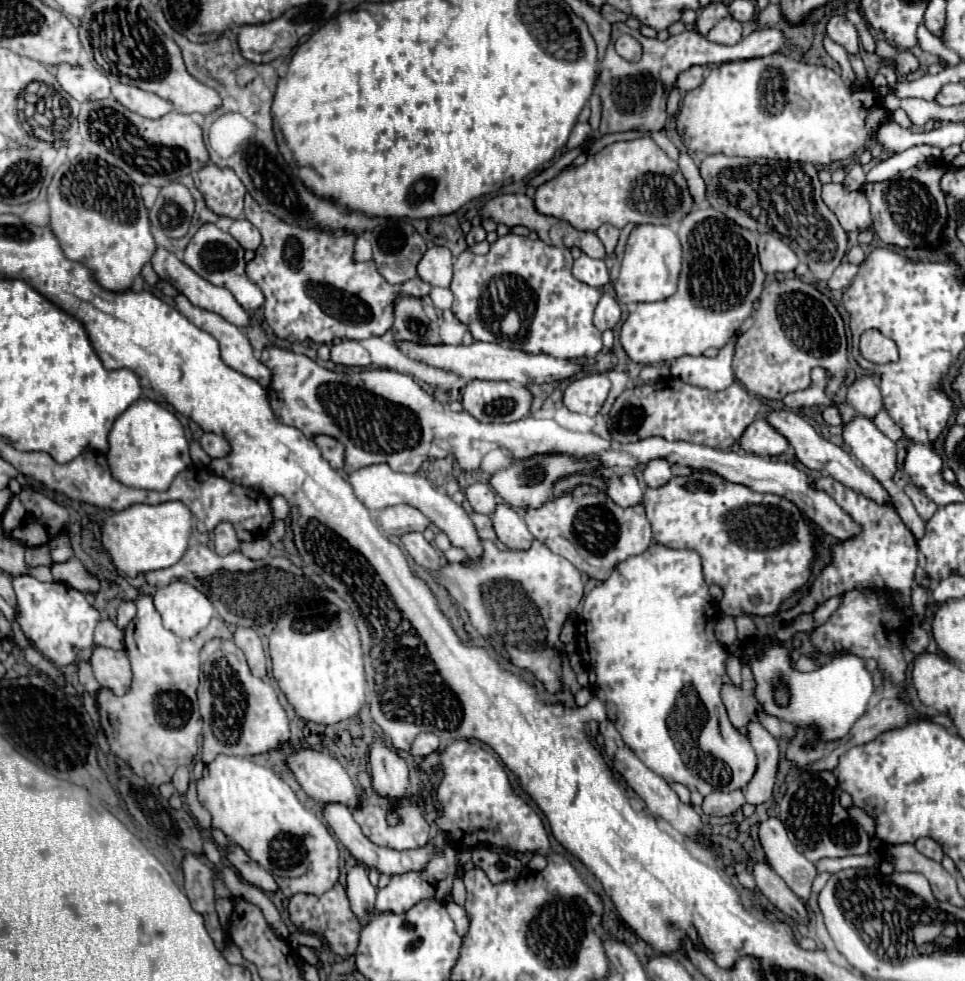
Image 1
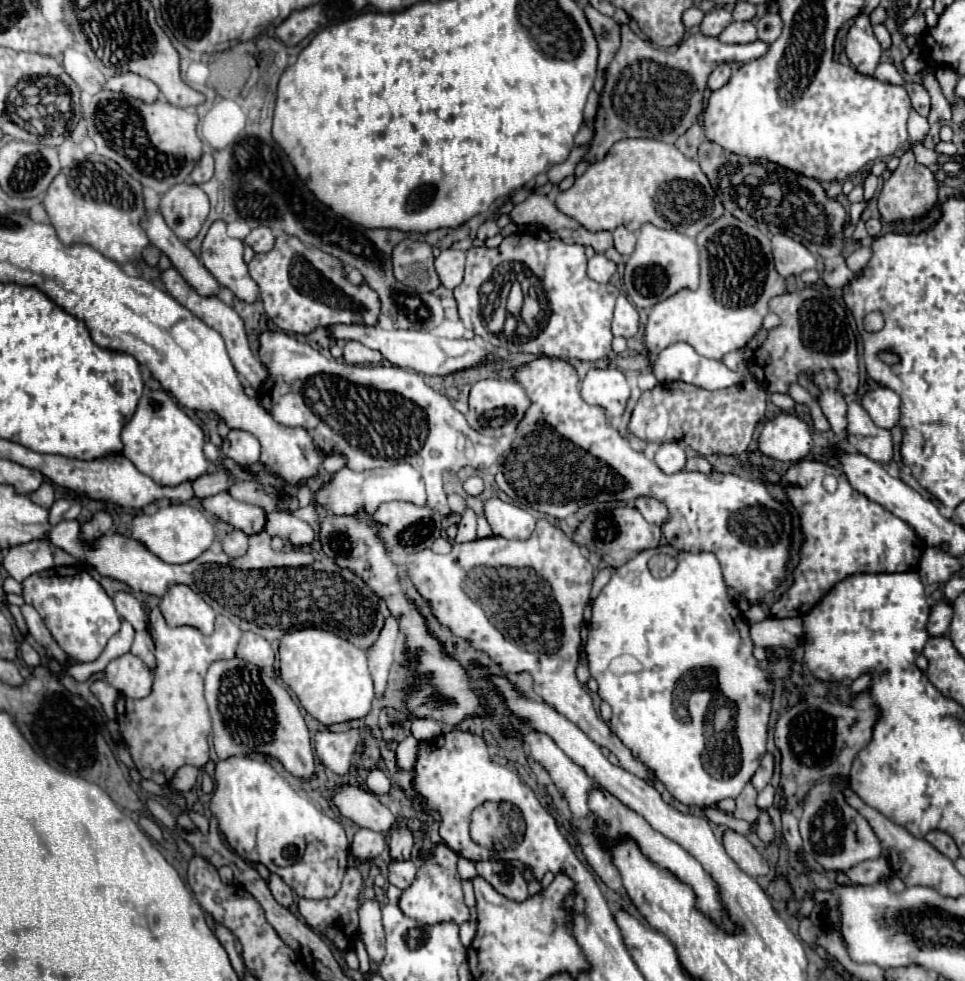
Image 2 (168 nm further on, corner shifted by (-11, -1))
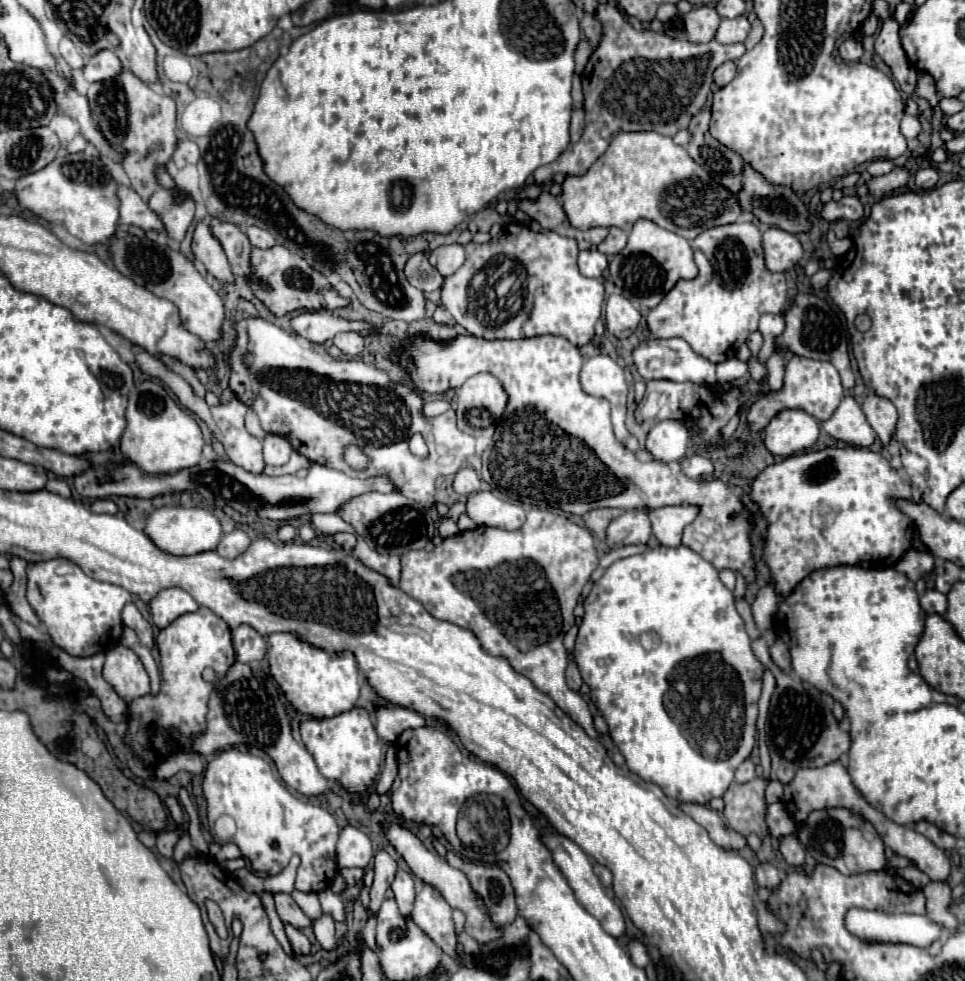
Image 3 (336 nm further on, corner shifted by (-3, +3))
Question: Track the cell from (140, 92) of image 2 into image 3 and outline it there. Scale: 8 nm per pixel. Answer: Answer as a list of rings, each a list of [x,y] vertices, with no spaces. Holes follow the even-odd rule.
[[[106,51],[106,53],[98,53],[98,57],[92,57],[90,63],[84,67],[84,77],[86,81],[94,83],[94,81],[108,81],[108,79],[114,79],[116,75],[120,75],[124,71],[120,59]]]

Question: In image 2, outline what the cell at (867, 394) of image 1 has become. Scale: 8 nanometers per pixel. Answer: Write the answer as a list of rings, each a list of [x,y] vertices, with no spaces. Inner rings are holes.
[[[878,387],[862,397],[862,405],[872,421],[882,429],[892,429],[900,419],[900,397],[892,389]]]

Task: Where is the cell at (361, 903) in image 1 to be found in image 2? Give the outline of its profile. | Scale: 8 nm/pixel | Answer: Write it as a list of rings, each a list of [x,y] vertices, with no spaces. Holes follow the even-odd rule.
[[[376,899],[362,903],[358,933],[360,933],[360,939],[364,941],[364,945],[368,949],[370,959],[380,963],[384,957],[384,929],[382,929],[380,903]]]

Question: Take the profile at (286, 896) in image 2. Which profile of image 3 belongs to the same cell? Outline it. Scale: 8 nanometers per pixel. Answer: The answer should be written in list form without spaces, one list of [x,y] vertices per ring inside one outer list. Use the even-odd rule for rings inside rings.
[[[274,893],[274,903],[276,903],[276,911],[284,923],[290,923],[298,929],[312,925],[310,917],[306,917],[306,913],[296,905],[296,901],[288,893]]]

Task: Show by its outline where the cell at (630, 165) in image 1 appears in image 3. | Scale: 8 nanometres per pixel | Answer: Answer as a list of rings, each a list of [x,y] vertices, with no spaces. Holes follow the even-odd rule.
[[[618,133],[612,137],[608,151],[584,173],[584,175],[568,175],[562,183],[562,209],[578,229],[590,227],[618,227],[622,231],[630,231],[638,219],[650,219],[658,227],[668,229],[684,239],[694,239],[698,233],[716,227],[734,223],[742,211],[738,209],[738,201],[726,193],[718,183],[714,185],[710,175],[692,161],[684,147],[676,145],[670,137],[660,133]]]

